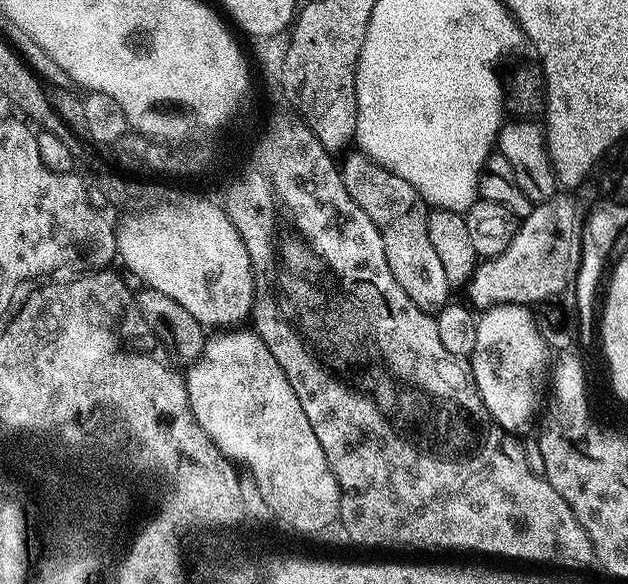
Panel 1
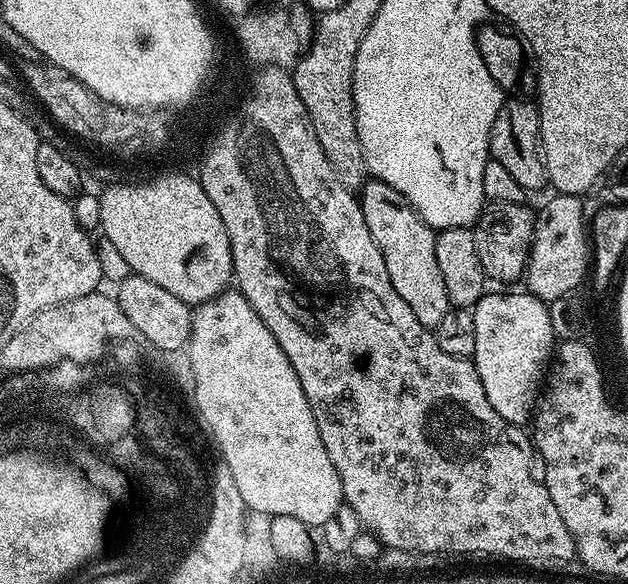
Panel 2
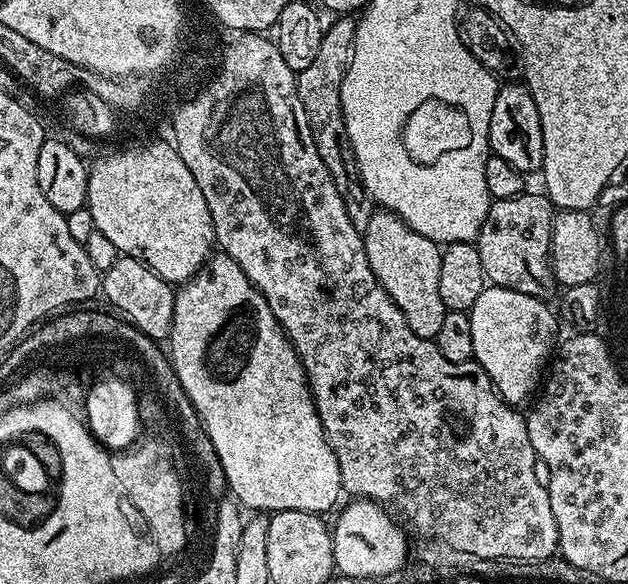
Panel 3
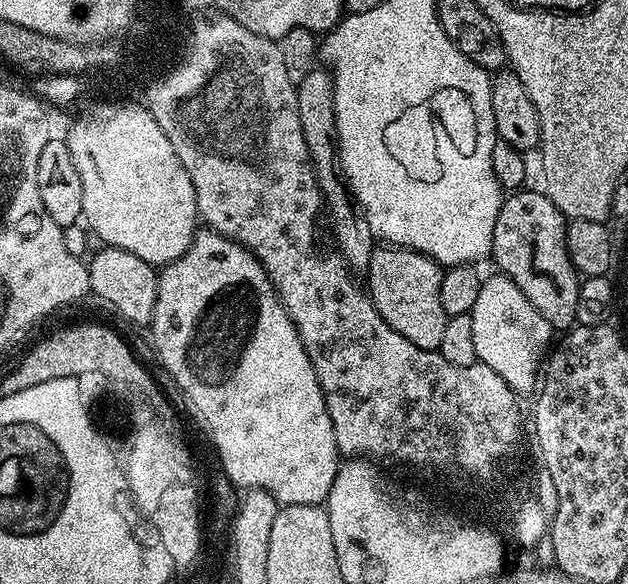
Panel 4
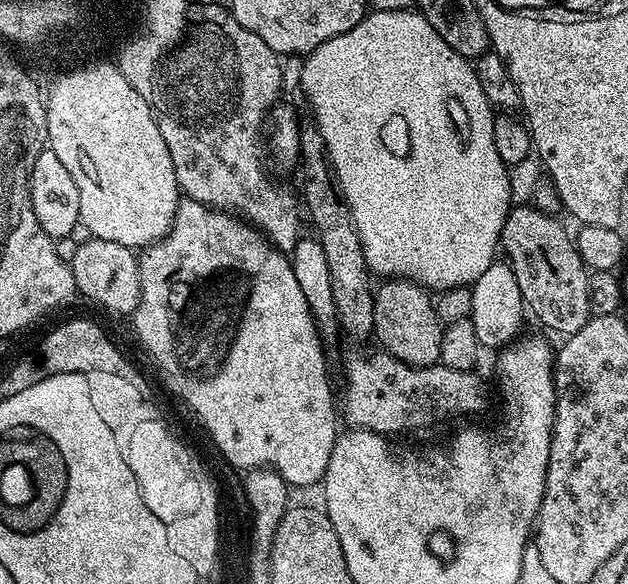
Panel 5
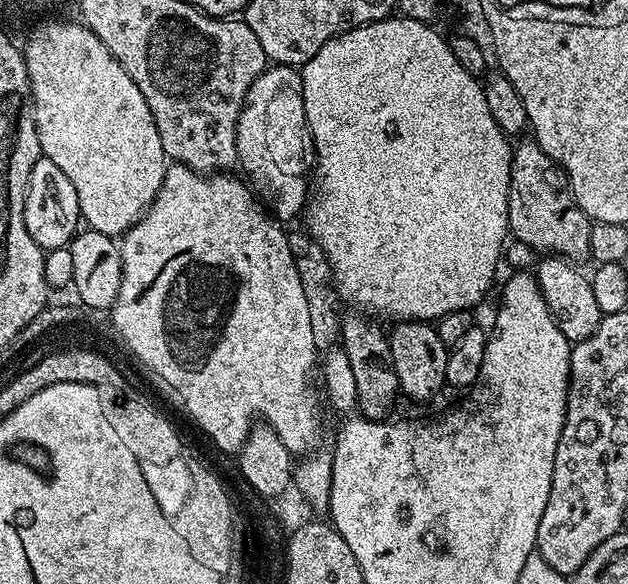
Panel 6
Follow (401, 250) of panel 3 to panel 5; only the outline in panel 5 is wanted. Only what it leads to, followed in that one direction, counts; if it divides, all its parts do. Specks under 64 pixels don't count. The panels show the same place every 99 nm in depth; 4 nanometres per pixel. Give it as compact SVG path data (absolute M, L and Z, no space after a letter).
M388 278L381 284L384 285L381 288L379 285L374 292L372 330L374 340L380 343L377 345L394 358L415 368L439 364L445 325L441 324L438 318L429 289L403 278Z

